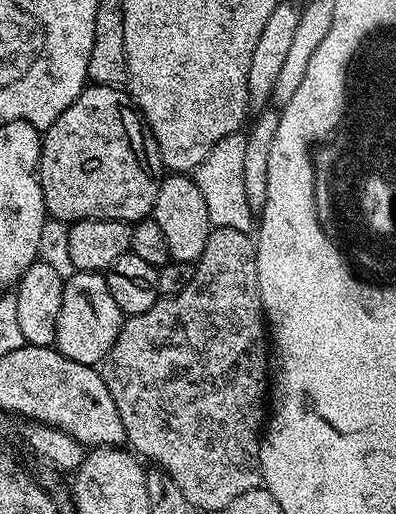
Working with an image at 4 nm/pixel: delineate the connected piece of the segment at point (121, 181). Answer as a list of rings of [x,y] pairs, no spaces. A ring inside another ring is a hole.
[[[91,84],[45,129],[41,136],[39,184],[43,187],[43,205],[53,220],[125,220],[138,222],[154,213],[157,190],[165,169],[159,144],[149,131],[130,91],[119,86]]]

